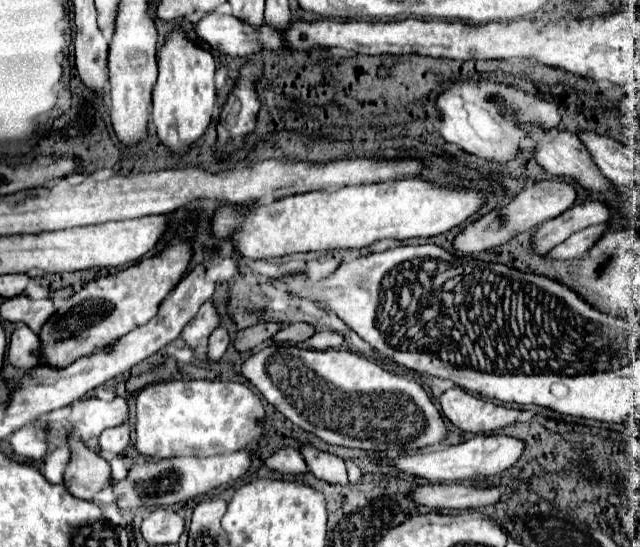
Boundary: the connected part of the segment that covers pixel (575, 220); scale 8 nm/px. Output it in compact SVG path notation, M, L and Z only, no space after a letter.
M585 202L579 206L571 206L567 212L549 220L547 224L539 226L537 232L533 232L531 236L533 254L543 256L553 246L567 240L571 234L585 230L589 226L595 226L595 224L607 222L609 216L611 216L611 210L601 202Z

